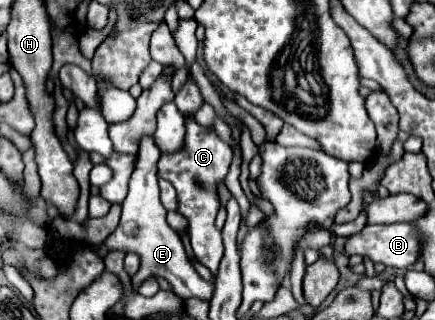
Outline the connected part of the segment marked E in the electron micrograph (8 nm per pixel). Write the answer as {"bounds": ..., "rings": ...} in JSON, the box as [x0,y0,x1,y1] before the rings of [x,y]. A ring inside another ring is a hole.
{"bounds":[105,136,213,300],"rings":[[[145,136],[141,140],[139,146],[139,160],[135,164],[135,170],[129,178],[129,194],[123,200],[123,212],[121,212],[121,222],[115,228],[115,232],[105,240],[105,244],[109,246],[109,250],[123,250],[123,252],[135,252],[141,256],[141,268],[139,272],[131,278],[133,290],[138,291],[139,284],[143,280],[147,280],[149,276],[161,276],[167,278],[167,282],[171,284],[173,292],[181,298],[181,300],[189,300],[189,298],[201,298],[201,300],[211,300],[213,296],[213,282],[203,280],[195,268],[191,266],[183,242],[177,236],[177,232],[173,228],[169,228],[165,214],[167,210],[163,208],[161,200],[159,200],[159,186],[157,186],[157,160],[159,160],[161,152],[157,150],[155,142],[151,136]]]}

